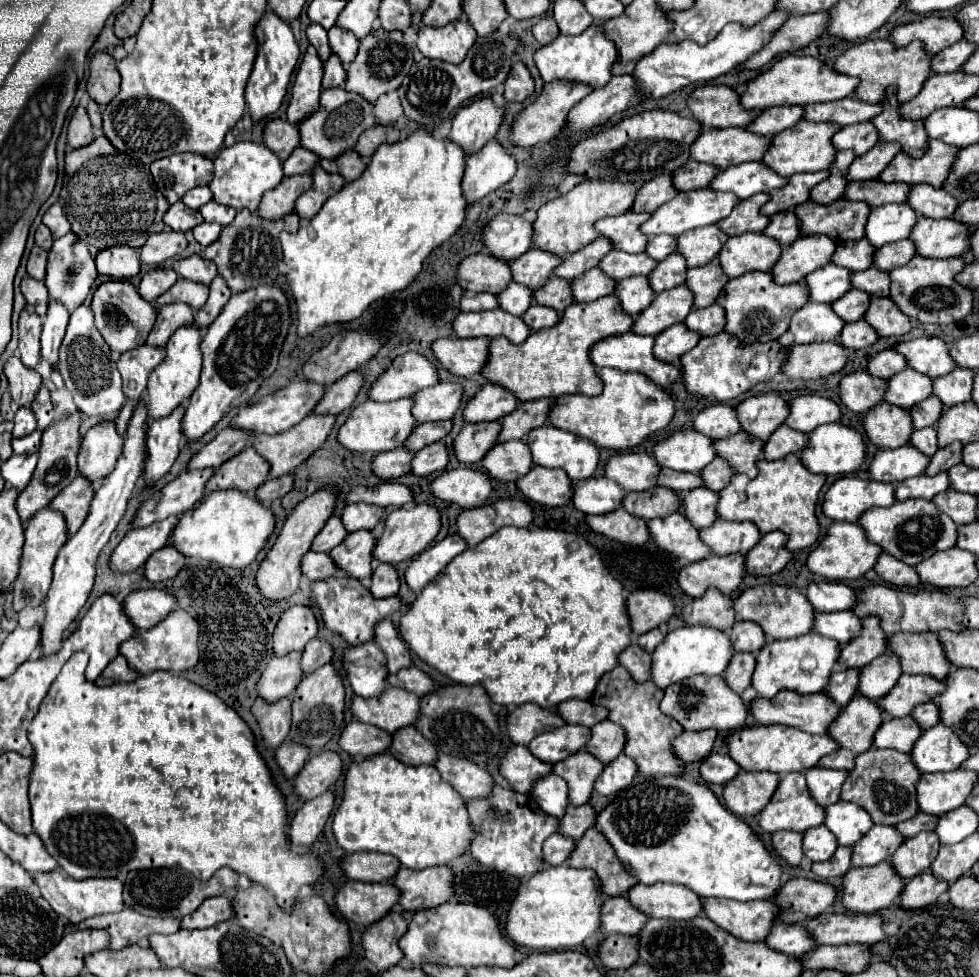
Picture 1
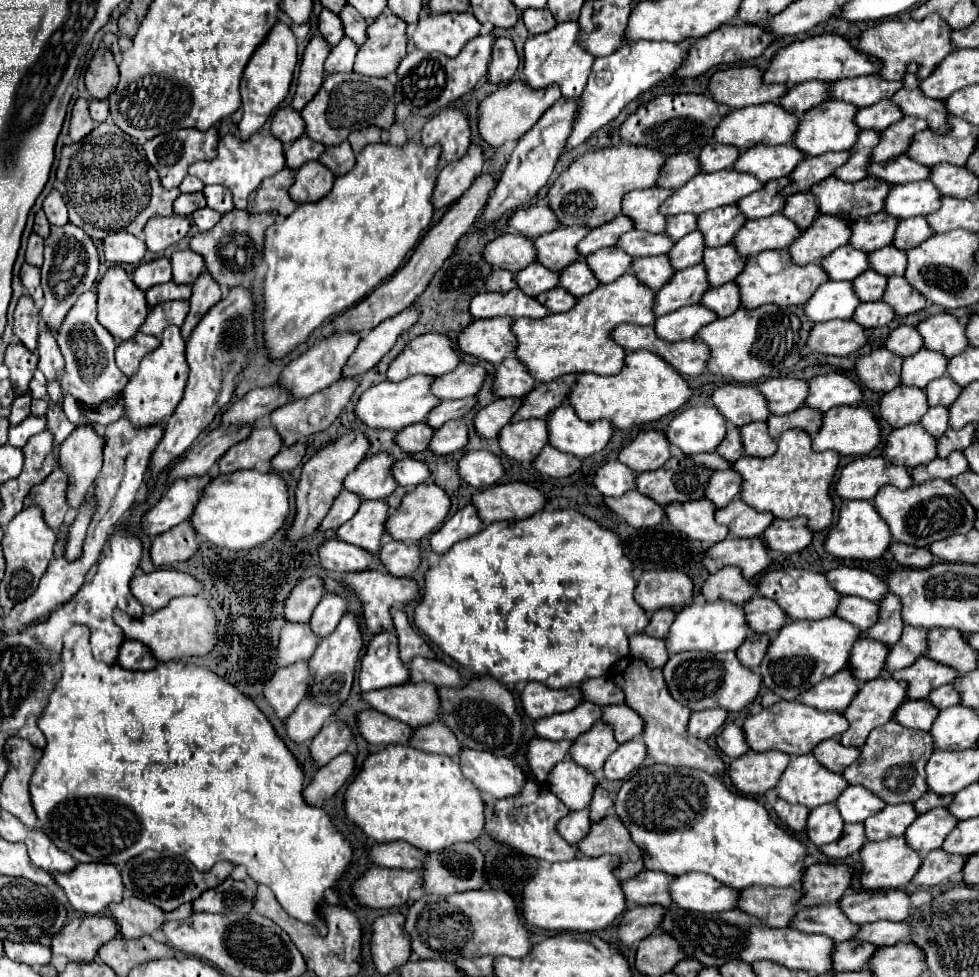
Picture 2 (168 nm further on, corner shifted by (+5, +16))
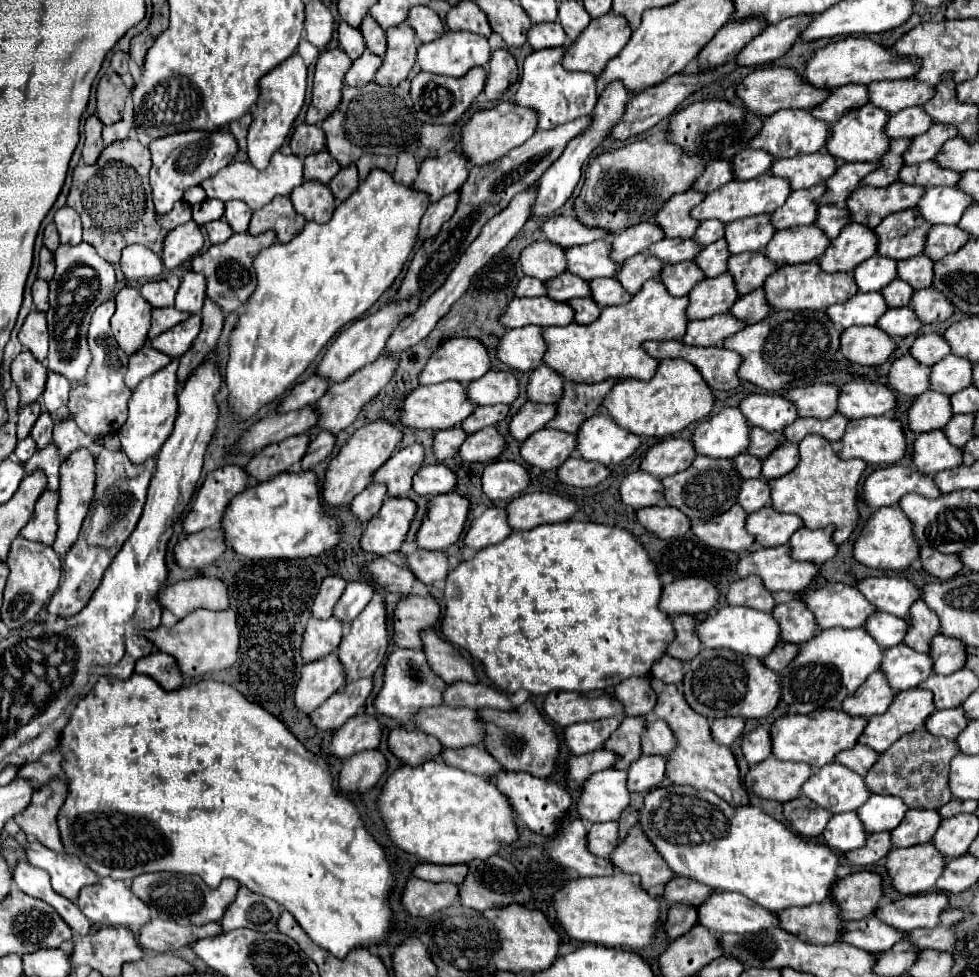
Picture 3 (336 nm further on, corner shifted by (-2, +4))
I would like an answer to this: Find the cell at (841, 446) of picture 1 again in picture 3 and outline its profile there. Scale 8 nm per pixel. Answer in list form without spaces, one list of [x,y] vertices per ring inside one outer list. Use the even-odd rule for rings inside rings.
[[[889,416],[849,422],[841,442],[843,460],[861,458],[867,464],[897,464],[907,450],[903,424]]]

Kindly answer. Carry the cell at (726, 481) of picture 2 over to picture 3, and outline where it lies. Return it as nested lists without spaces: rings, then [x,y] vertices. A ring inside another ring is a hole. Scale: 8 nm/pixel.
[[[761,478],[745,480],[743,488],[739,492],[739,504],[747,512],[757,512],[763,506],[771,504],[771,488],[769,488],[767,480],[761,480]]]

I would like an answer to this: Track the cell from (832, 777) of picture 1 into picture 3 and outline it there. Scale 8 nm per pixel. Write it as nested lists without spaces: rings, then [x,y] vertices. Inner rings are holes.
[[[857,744],[855,748],[849,748],[849,750],[843,750],[837,758],[837,762],[855,772],[859,772],[861,776],[867,776],[867,772],[871,770],[871,766],[877,762],[879,758],[879,752],[875,752],[873,748],[869,746],[863,746],[863,744]]]

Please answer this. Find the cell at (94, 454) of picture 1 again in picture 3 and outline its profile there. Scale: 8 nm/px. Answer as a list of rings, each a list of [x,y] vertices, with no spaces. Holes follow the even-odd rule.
[[[79,448],[79,450],[75,450],[75,452],[61,464],[59,506],[57,506],[57,524],[59,524],[59,530],[57,530],[55,542],[51,544],[51,548],[53,548],[59,556],[65,556],[65,554],[69,552],[71,544],[75,544],[75,540],[77,540],[81,522],[83,522],[83,518],[87,516],[89,506],[91,506],[91,500],[93,500],[93,488],[95,488],[93,484],[95,484],[95,458],[93,458],[93,454],[91,454],[89,450]]]

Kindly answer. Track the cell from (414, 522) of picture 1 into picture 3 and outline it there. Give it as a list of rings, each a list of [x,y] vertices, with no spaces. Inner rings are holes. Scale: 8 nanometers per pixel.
[[[459,492],[439,494],[431,498],[427,516],[417,532],[417,544],[427,550],[443,550],[455,544],[465,528],[469,500]]]

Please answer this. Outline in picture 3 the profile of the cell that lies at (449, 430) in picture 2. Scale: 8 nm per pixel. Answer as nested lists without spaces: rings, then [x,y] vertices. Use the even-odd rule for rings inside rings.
[[[491,426],[471,434],[463,442],[459,456],[465,462],[495,462],[505,452],[505,448],[507,448],[507,440],[499,434],[495,426]]]

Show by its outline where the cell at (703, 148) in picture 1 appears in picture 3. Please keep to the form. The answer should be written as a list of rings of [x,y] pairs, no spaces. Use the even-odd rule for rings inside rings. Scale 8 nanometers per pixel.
[[[779,110],[767,118],[763,132],[751,140],[751,148],[771,152],[775,158],[791,158],[797,154],[809,154],[821,150],[831,136],[831,126],[825,120],[817,120],[809,110]]]

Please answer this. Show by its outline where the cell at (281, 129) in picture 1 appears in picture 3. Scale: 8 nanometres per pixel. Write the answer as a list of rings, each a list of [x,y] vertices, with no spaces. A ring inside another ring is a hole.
[[[301,124],[295,128],[295,134],[291,138],[291,150],[299,158],[307,158],[311,154],[317,154],[325,148],[323,142],[323,128],[321,126],[309,126]]]

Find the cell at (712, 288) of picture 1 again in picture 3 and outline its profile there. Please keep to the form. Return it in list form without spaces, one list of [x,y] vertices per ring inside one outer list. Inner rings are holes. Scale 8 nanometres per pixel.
[[[743,252],[739,256],[731,256],[729,272],[735,276],[735,284],[739,294],[745,296],[763,286],[765,278],[771,276],[779,264],[769,260],[765,252]]]

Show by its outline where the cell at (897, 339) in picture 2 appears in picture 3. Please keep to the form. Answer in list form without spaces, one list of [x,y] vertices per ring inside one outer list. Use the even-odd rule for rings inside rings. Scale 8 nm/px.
[[[923,334],[915,340],[915,344],[911,348],[911,354],[915,354],[917,360],[927,366],[937,364],[949,352],[951,352],[951,348],[941,334]]]

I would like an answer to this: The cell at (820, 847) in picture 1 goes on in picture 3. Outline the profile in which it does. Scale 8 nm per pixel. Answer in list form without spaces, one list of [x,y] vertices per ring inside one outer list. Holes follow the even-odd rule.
[[[857,812],[835,814],[823,832],[825,844],[835,850],[841,850],[841,852],[863,848],[863,844],[867,842],[867,836],[869,834],[867,834],[863,822],[859,820]]]

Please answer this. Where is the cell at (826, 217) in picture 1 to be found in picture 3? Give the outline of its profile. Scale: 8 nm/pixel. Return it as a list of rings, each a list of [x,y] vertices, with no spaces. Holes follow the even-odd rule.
[[[895,182],[887,188],[863,186],[859,188],[859,192],[851,194],[851,200],[847,200],[847,208],[851,210],[853,222],[859,222],[867,228],[875,228],[891,212],[917,206],[923,194],[923,186],[905,182]]]

